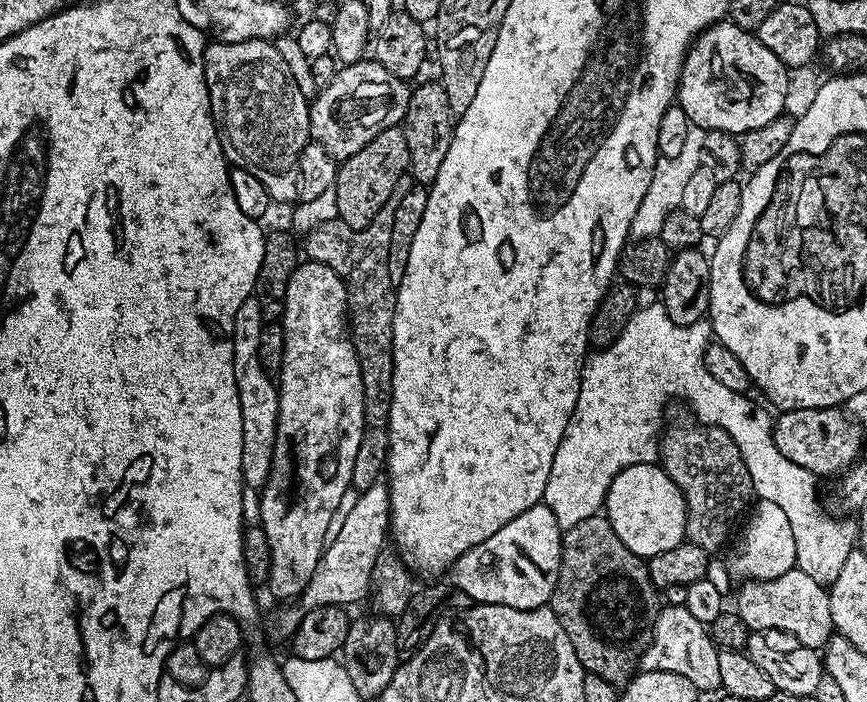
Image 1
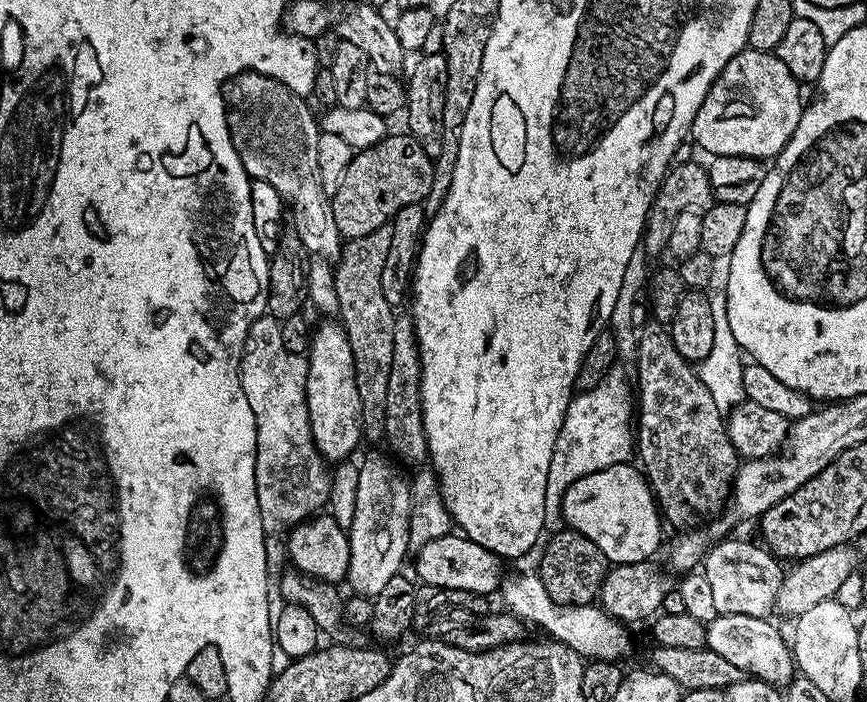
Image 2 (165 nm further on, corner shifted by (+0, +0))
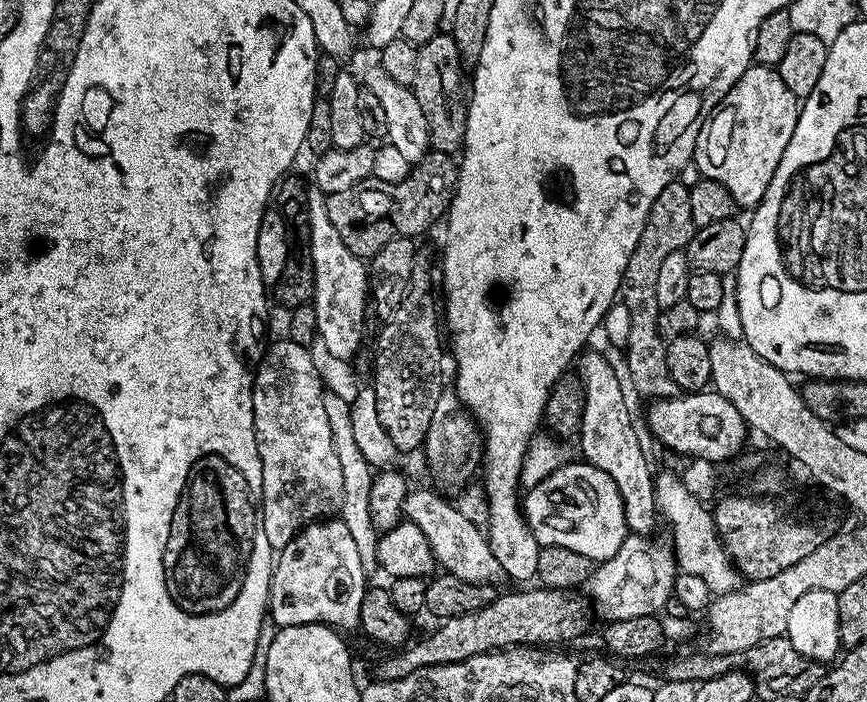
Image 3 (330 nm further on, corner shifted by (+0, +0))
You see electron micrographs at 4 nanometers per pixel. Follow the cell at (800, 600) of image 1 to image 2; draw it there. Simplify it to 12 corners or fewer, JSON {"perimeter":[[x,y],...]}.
{"perimeter":[[724,538],[702,561],[716,611],[767,617],[786,575],[759,543]]}

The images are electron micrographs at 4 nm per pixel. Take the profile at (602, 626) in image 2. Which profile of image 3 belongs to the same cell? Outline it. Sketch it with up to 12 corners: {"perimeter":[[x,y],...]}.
{"perimeter":[[430,490],[409,491],[407,521],[437,565],[471,584],[507,579],[487,535]]}

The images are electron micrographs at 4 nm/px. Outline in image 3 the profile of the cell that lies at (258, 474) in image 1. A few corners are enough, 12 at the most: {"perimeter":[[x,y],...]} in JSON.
{"perimeter":[[267,345],[252,383],[258,528],[279,554],[343,506],[309,349]]}

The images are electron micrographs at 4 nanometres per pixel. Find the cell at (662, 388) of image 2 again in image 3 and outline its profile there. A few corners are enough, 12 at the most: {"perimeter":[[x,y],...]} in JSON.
{"perimeter":[[688,188],[654,198],[626,262],[618,300],[641,398],[678,392],[658,330],[658,270],[687,249]]}

